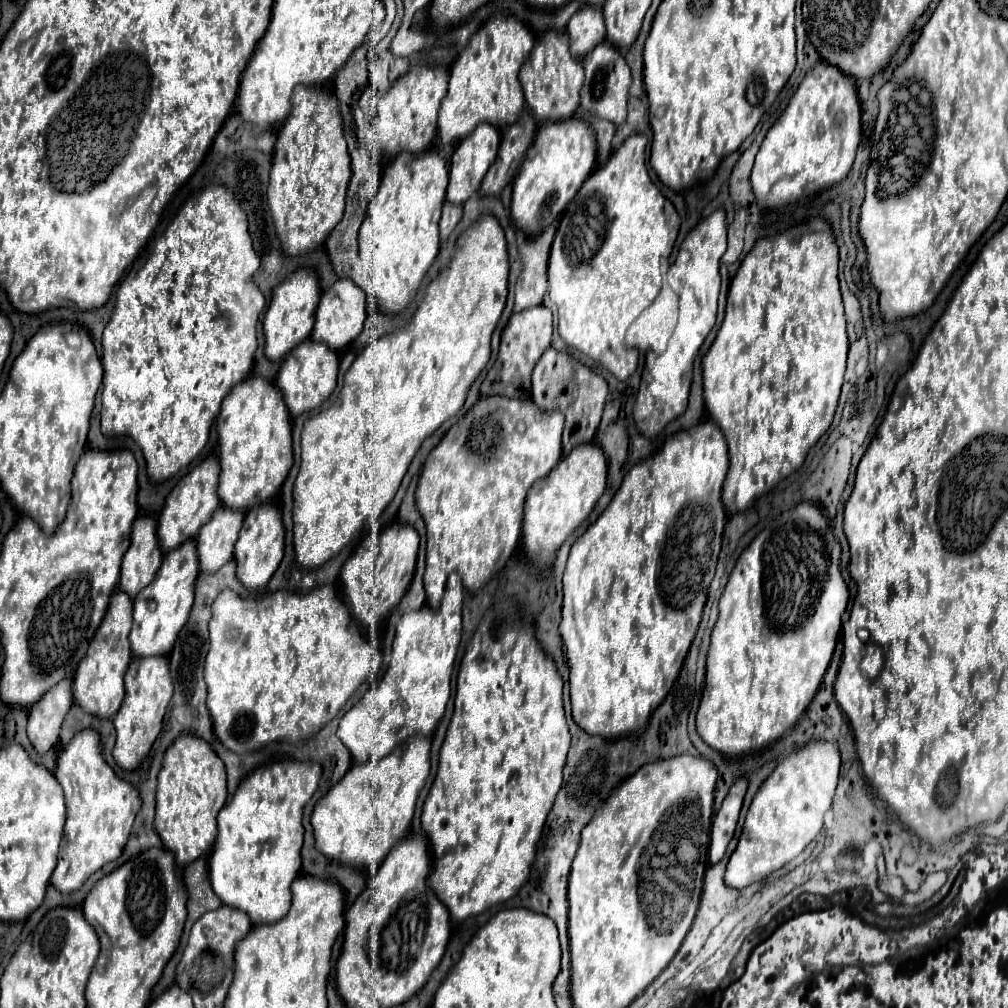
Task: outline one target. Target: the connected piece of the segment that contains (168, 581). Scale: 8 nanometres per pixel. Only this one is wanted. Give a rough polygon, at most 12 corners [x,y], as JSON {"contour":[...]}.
{"contour":[[194,540],[134,598],[134,656],[170,654],[198,580]]}

